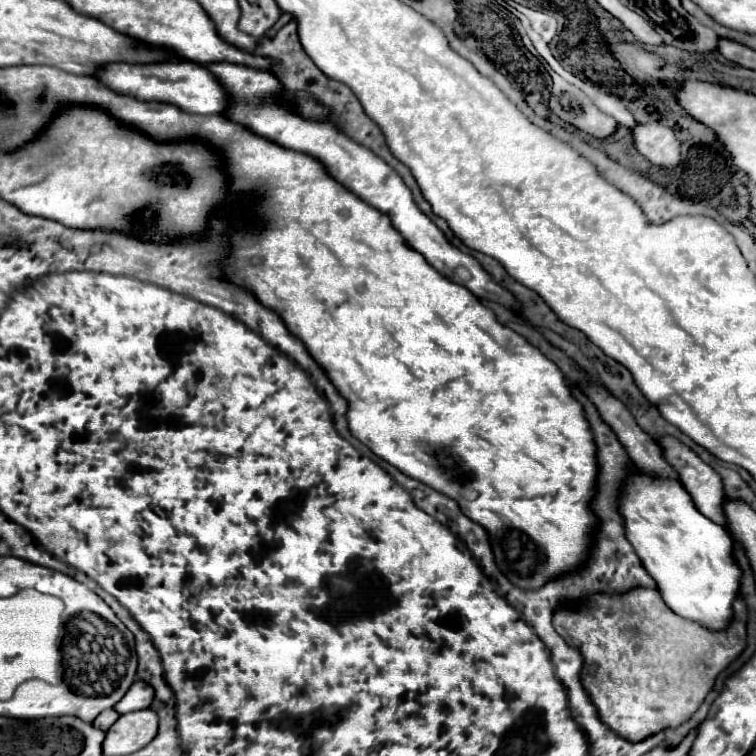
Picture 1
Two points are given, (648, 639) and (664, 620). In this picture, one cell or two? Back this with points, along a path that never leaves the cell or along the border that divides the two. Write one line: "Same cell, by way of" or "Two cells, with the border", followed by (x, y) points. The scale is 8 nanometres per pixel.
Same cell, by way of (652, 627)

